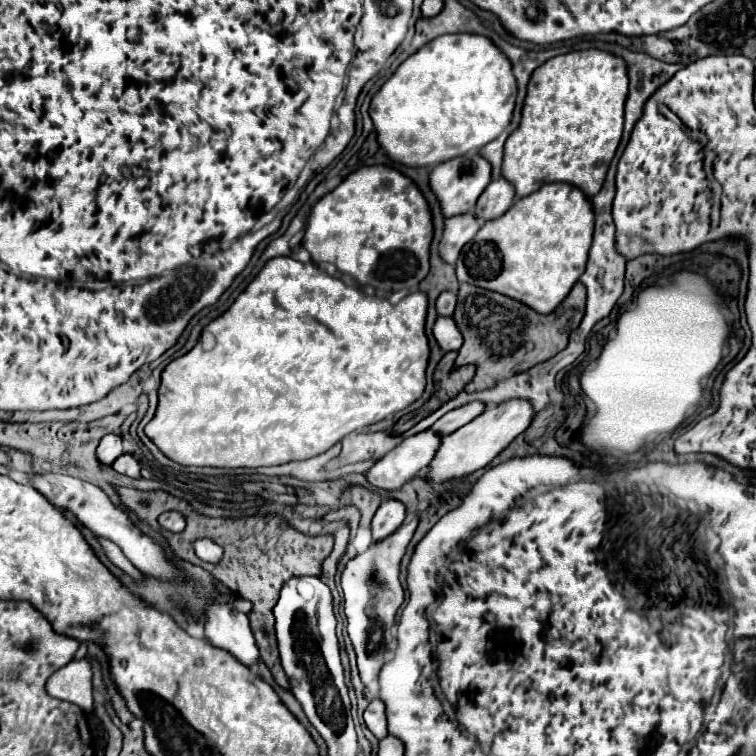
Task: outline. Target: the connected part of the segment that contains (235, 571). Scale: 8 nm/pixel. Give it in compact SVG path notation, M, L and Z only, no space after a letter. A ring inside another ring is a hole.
M120 488L118 490L122 504L130 510L134 510L134 514L138 514L140 520L148 522L154 530L162 532L162 536L168 540L172 556L188 560L192 564L204 566L204 562L196 556L194 552L194 542L200 538L210 538L216 544L220 544L224 548L224 558L218 564L210 564L206 566L216 578L220 578L220 582L224 586L228 586L236 596L250 600L254 604L254 610L250 614L250 626L252 632L256 636L256 646L260 650L260 658L264 660L264 664L270 668L274 680L284 686L290 688L286 674L280 666L280 658L278 658L278 648L276 648L276 636L274 636L274 614L272 608L278 600L278 592L282 588L282 584L294 576L320 576L322 574L322 562L330 556L332 552L332 544L334 538L332 536L306 536L300 534L296 530L292 530L290 526L284 524L284 520L280 520L278 516L252 516L248 520L226 520L226 518L206 518L200 514L192 514L192 508L188 502L178 500L166 492L142 492L142 490L132 490L132 488ZM176 510L180 514L184 514L186 518L186 530L180 534L168 532L168 530L160 530L158 524L158 516L162 512L170 512Z

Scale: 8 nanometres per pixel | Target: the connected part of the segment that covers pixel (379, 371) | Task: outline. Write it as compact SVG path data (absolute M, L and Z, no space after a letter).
M288 256L272 258L264 264L258 276L244 288L244 292L234 300L234 304L218 318L214 318L204 332L214 336L214 348L206 350L202 342L186 352L184 356L172 360L162 372L162 384L158 388L158 406L154 418L146 424L146 436L160 448L164 456L182 464L182 466L212 466L212 468L262 468L262 466L280 466L294 460L308 460L338 444L350 432L356 432L368 424L380 422L390 414L400 412L418 400L426 386L426 364L430 356L428 338L424 334L424 318L426 318L426 294L414 292L402 298L398 304L390 304L388 300L370 298L360 294L354 286L346 286L342 280L328 276L318 270L316 264L302 264Z

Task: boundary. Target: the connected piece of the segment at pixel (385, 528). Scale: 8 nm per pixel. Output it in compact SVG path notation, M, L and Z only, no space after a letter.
M388 500L384 504L380 504L374 520L372 520L372 538L374 542L380 542L388 536L392 536L392 532L396 532L396 528L400 528L400 524L404 522L404 506L398 500Z

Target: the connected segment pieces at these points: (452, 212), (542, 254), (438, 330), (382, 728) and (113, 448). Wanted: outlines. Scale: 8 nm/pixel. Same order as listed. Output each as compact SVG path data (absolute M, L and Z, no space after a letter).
M466 154L460 158L448 160L444 164L438 164L430 174L430 188L438 198L444 218L472 212L478 196L484 192L488 182L490 182L490 164L478 154Z
M544 184L540 192L534 192L532 196L518 200L508 208L506 214L486 222L478 230L478 234L462 248L460 258L456 262L458 282L470 282L484 290L500 292L512 300L528 304L528 308L532 308L534 312L552 314L556 306L568 296L578 278L584 274L588 248L592 242L592 230L594 230L592 204L588 198L582 196L580 190L576 190L576 186Z
M438 318L434 322L432 334L434 334L438 346L444 352L452 352L452 350L458 350L462 346L462 334L456 328L456 324L454 324L452 318Z
M380 698L372 700L370 706L364 710L364 722L366 722L368 730L378 740L382 740L388 734L388 730L386 730L386 712L384 710L386 710L386 706L384 706L384 702Z
M114 434L104 436L104 438L100 440L98 448L96 448L96 458L98 458L102 464L106 464L106 466L110 466L120 454L124 454L122 440L120 440L118 436L114 436Z

